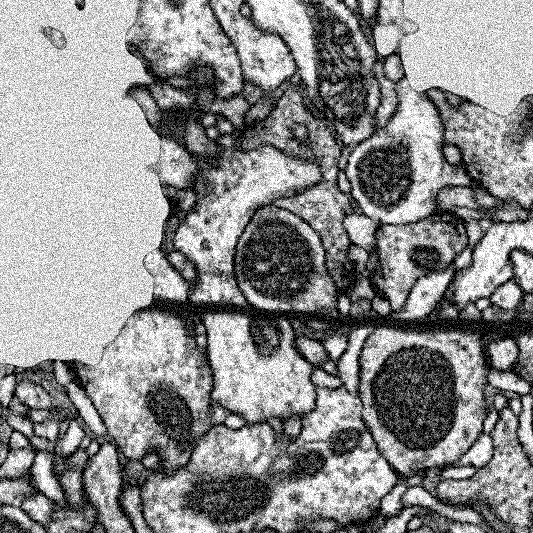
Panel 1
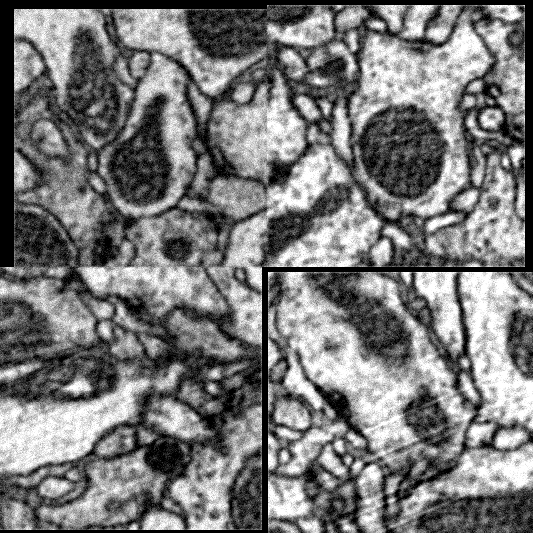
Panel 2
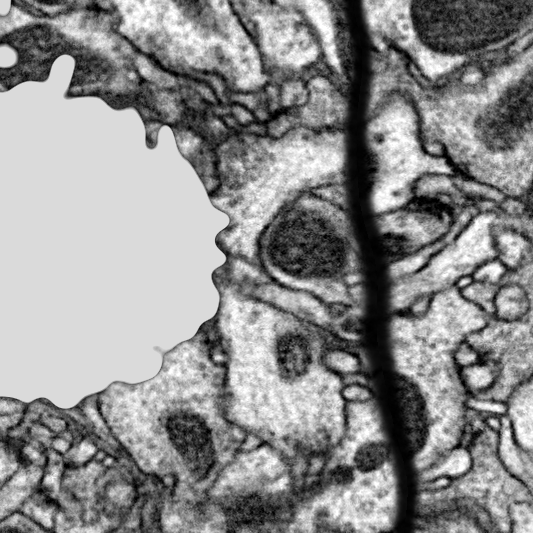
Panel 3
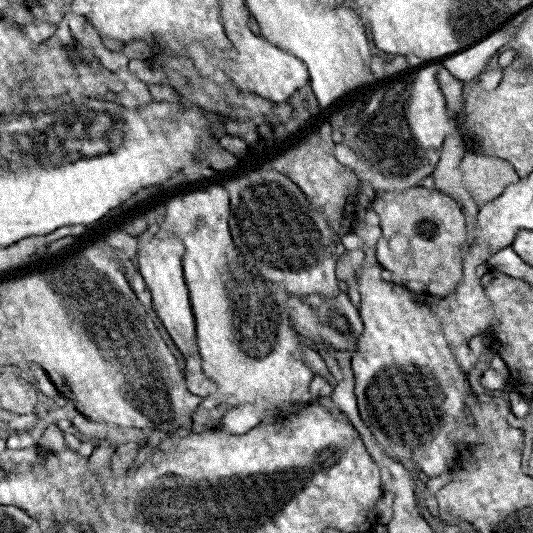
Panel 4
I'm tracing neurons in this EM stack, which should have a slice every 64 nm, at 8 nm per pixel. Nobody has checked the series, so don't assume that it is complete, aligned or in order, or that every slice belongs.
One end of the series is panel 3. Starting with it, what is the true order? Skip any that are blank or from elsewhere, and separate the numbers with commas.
3, 1, 2, 4

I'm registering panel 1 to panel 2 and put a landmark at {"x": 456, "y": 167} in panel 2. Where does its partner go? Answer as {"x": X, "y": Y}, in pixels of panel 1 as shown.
{"x": 467, "y": 414}

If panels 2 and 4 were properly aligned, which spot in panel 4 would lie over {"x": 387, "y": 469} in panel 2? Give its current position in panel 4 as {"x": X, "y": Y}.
{"x": 115, "y": 455}

